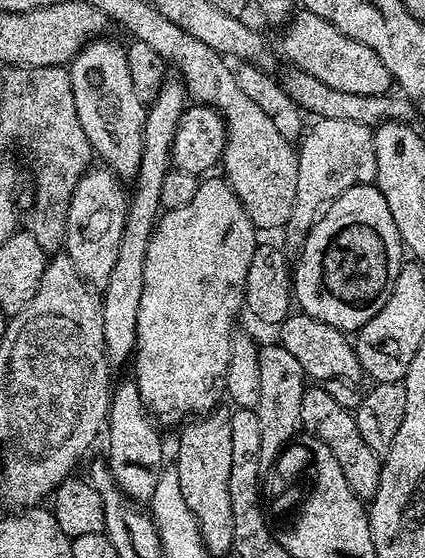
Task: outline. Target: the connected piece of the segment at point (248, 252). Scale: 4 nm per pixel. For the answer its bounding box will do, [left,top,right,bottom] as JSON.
[132,178,256,425]

